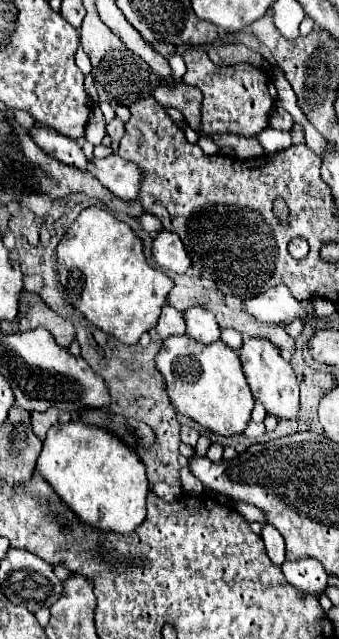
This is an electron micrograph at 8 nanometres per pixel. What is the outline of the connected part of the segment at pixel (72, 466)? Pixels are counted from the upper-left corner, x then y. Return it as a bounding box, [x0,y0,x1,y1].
[36,422,148,534]

